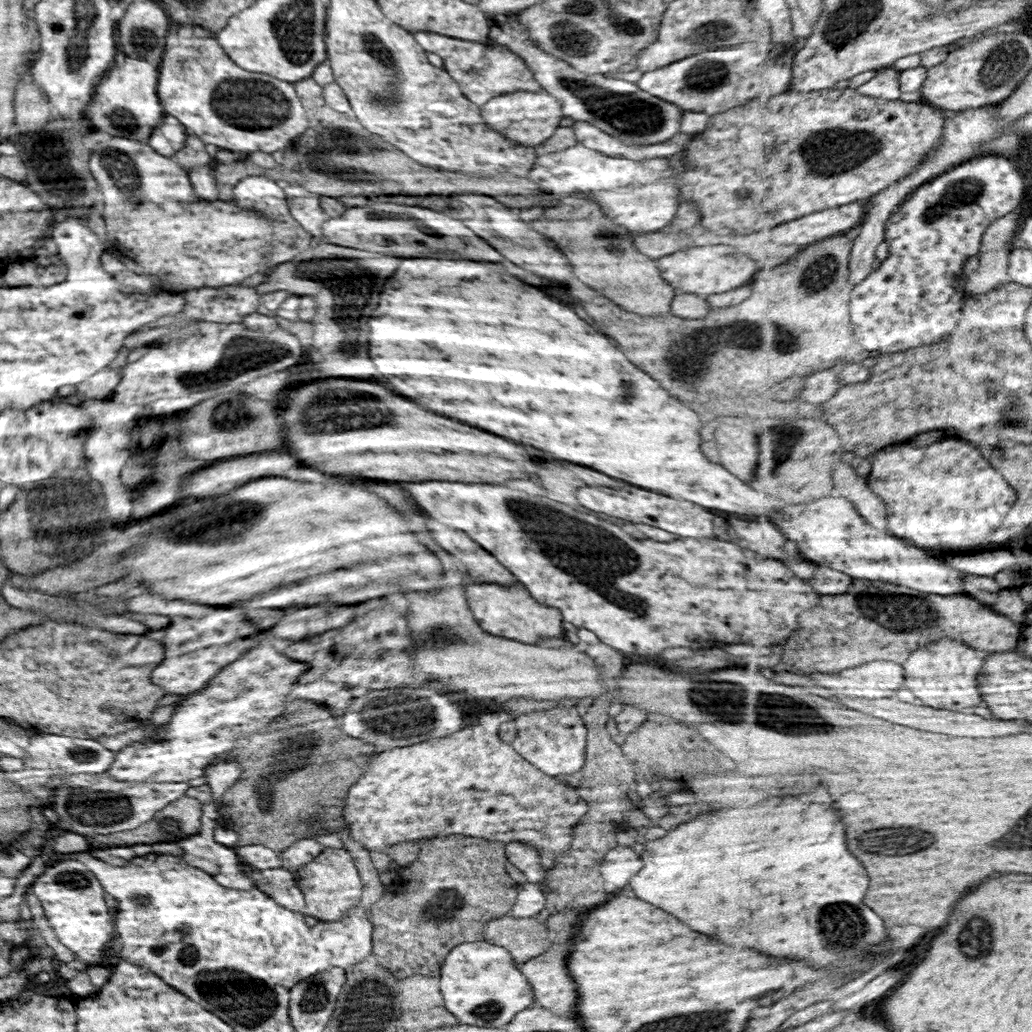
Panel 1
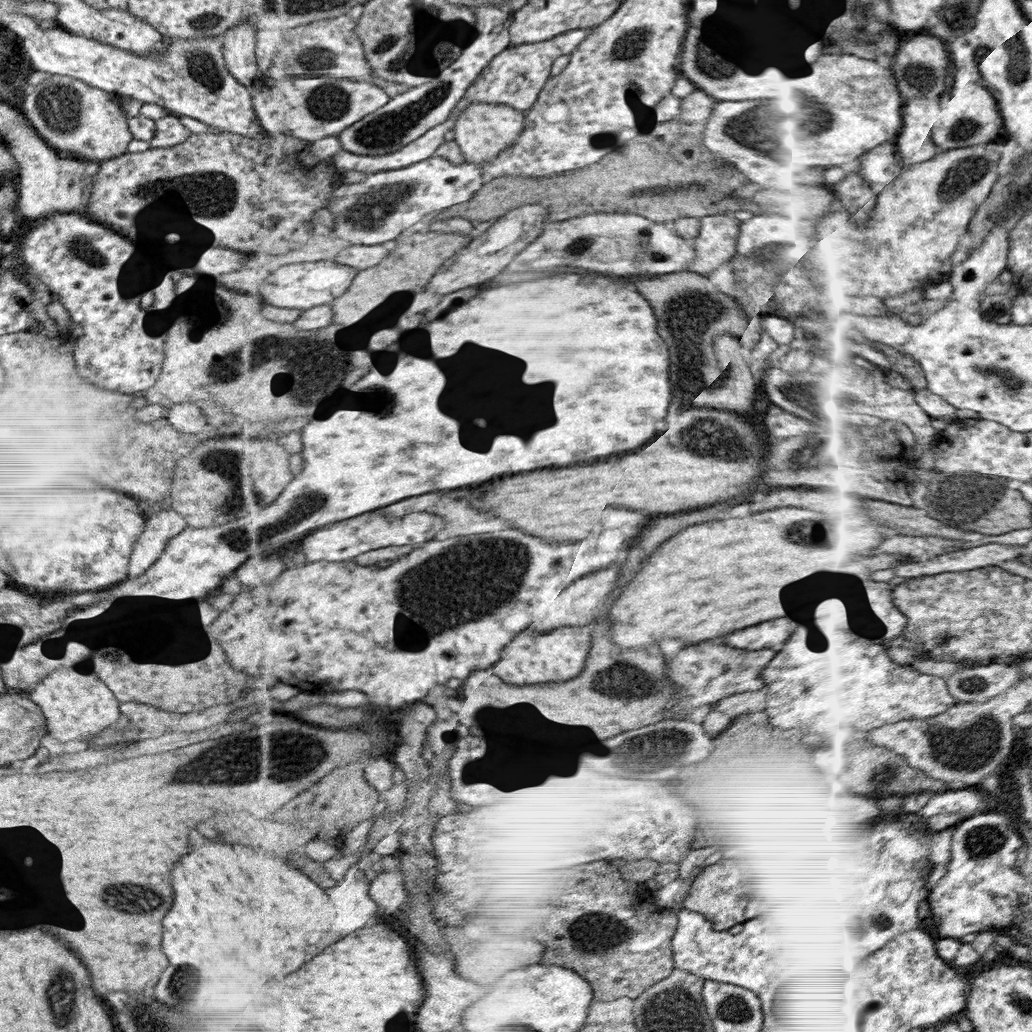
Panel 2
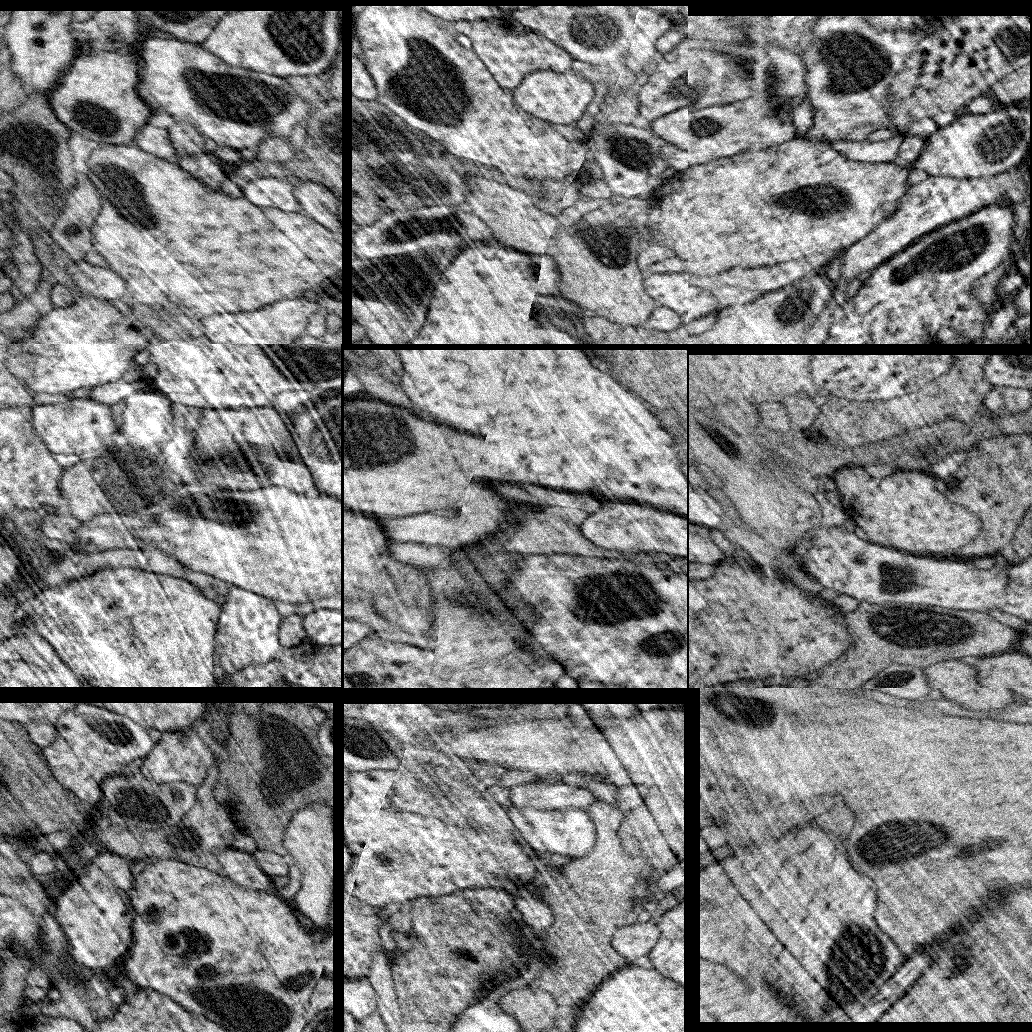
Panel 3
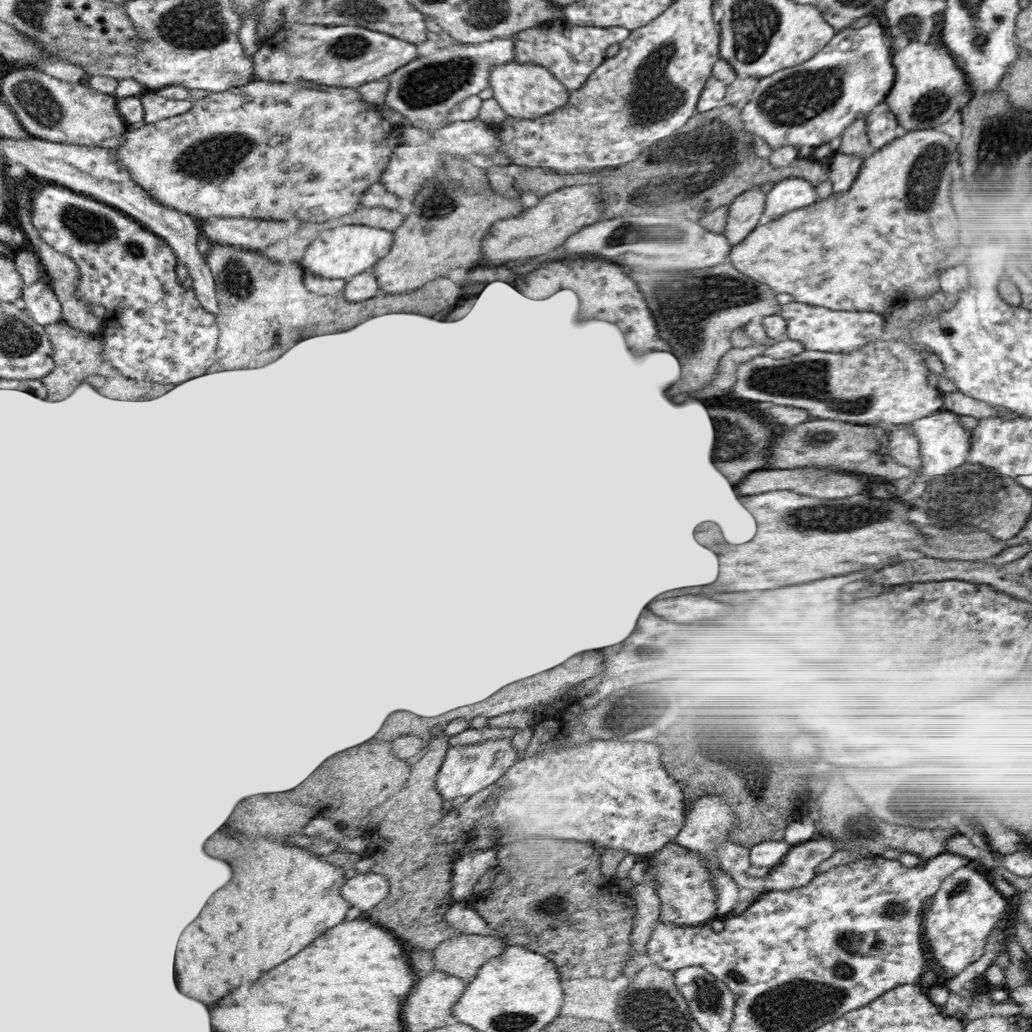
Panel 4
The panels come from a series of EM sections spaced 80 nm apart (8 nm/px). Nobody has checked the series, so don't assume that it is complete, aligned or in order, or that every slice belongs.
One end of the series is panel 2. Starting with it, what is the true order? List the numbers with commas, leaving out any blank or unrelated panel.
2, 1, 4, 3

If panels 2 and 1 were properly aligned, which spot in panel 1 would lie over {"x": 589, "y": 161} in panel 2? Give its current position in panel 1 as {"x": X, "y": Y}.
{"x": 414, "y": 156}

